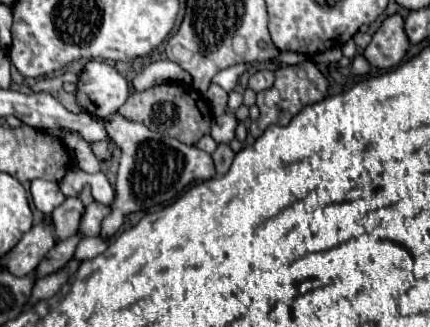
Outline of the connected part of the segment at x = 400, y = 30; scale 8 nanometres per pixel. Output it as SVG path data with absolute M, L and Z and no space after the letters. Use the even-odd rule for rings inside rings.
M390 16L382 22L378 32L372 36L372 42L364 50L364 58L374 68L394 68L402 62L410 42L404 34L404 20L402 16Z

